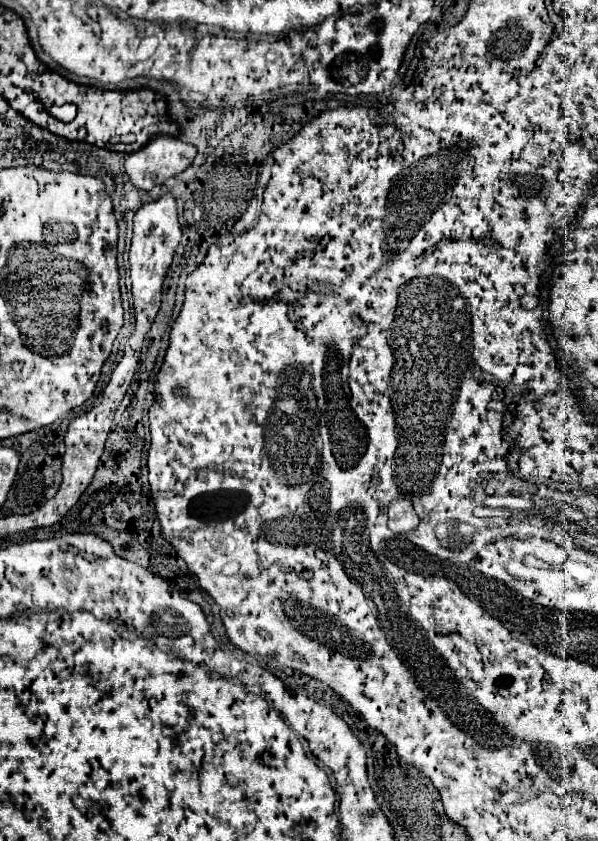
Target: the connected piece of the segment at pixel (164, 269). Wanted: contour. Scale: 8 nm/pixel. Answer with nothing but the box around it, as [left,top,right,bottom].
[118,193,182,365]

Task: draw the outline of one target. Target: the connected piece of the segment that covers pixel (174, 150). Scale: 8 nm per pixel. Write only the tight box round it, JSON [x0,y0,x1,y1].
[126,135,194,191]

